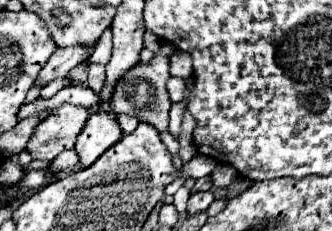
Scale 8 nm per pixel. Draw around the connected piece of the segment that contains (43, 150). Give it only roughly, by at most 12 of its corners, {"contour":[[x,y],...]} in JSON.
{"contour":[[61,104],[35,126],[33,160],[71,150],[89,110]]}

